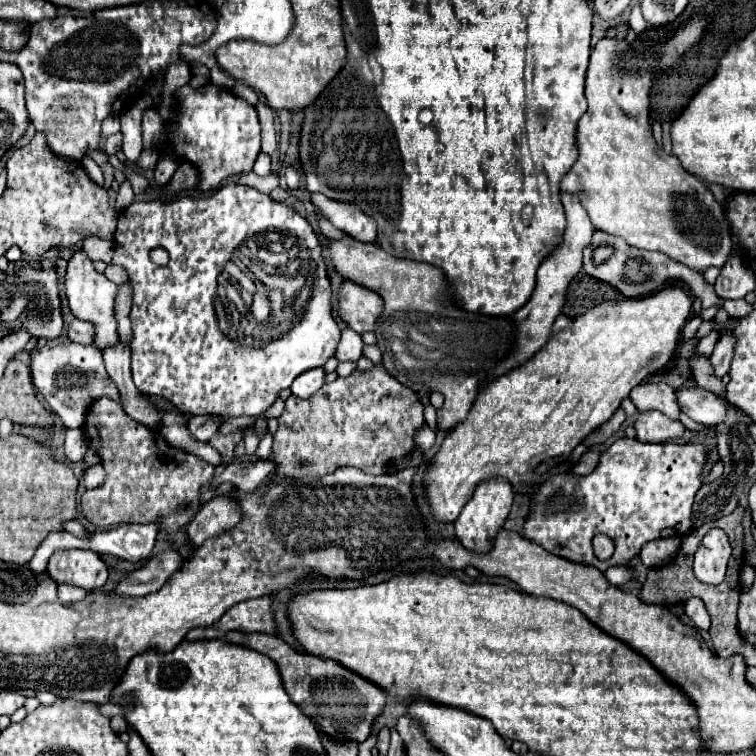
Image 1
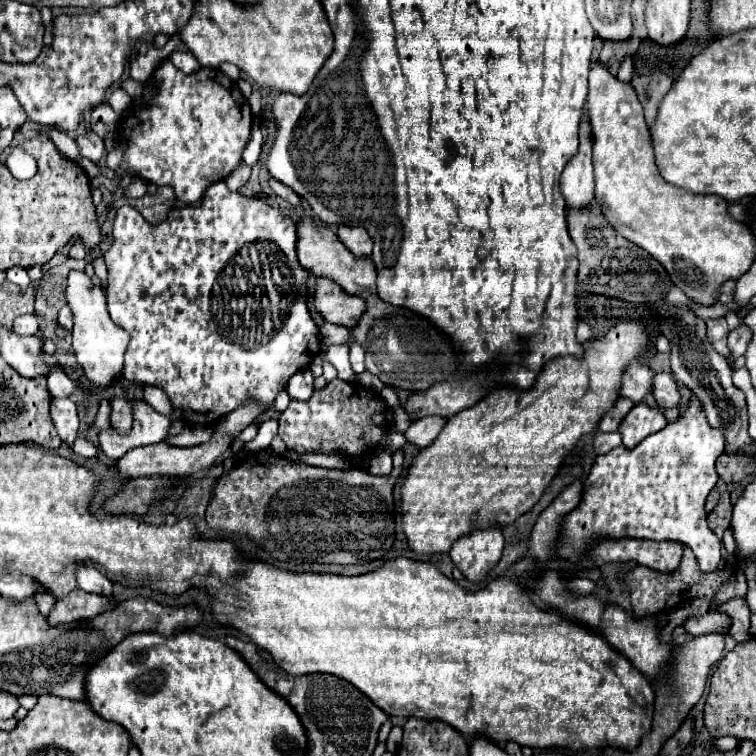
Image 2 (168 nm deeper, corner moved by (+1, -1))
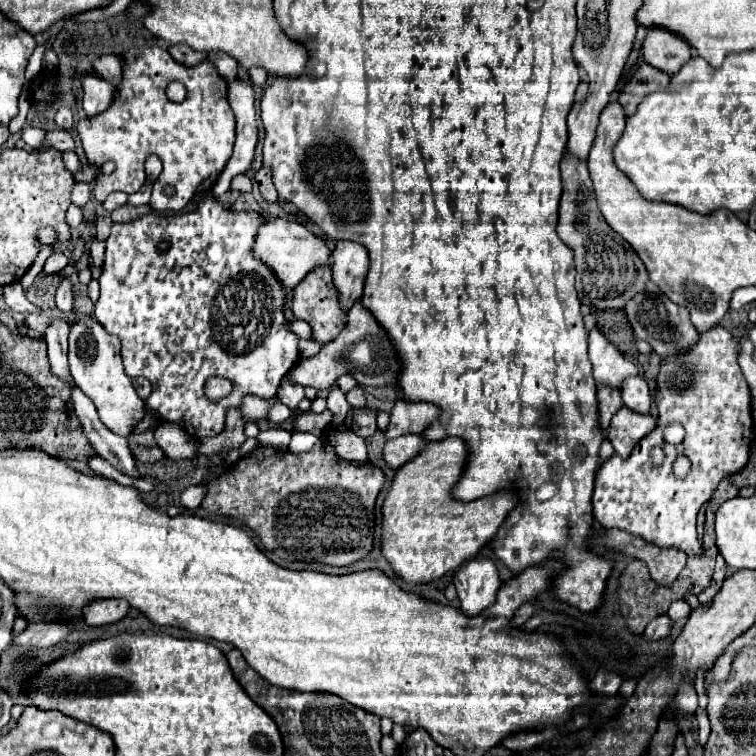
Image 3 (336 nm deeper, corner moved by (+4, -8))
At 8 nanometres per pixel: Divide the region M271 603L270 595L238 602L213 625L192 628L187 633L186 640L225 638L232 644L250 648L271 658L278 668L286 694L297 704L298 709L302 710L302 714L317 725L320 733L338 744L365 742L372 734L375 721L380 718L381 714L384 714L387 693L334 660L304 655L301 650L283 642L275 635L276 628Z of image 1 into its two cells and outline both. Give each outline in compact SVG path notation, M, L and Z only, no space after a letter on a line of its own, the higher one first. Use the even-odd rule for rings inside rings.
M270 595L238 602L213 625L192 628L187 633L186 640L224 639L230 631L261 632L275 635L276 628L271 603L272 597Z
M230 631L225 639L271 658L278 668L282 686L291 701L317 725L320 733L338 744L365 742L372 734L375 721L384 714L387 693L334 660L304 655L301 650L268 633Z

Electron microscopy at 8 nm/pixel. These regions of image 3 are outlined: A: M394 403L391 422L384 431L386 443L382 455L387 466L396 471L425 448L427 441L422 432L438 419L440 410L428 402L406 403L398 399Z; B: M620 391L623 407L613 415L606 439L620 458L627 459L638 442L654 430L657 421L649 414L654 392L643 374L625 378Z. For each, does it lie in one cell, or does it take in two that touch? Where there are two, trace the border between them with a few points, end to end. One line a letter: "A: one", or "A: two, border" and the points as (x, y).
A: two, border (421, 435), (419, 433), (408, 433), (386, 441)
B: two, border (623, 405), (639, 413), (648, 413)

